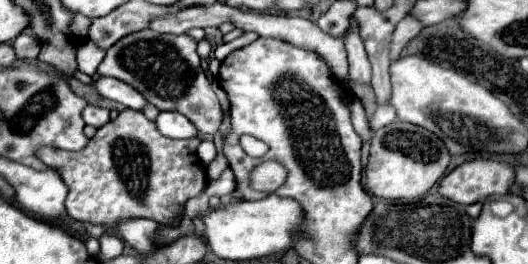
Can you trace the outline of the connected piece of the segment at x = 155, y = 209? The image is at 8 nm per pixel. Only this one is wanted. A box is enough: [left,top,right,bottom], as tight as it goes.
[38,108,208,232]

